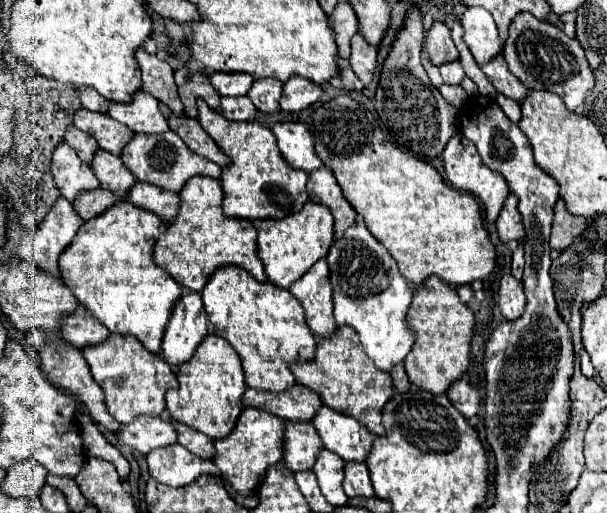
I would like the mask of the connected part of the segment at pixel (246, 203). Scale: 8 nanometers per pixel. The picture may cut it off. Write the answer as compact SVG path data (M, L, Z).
M198 101L200 125L216 141L216 145L232 159L230 167L222 169L222 189L224 189L224 213L238 219L282 219L286 215L298 213L304 203L310 199L306 191L308 173L298 171L284 163L282 153L278 151L274 133L260 125L258 121L238 123L228 121L206 103Z

